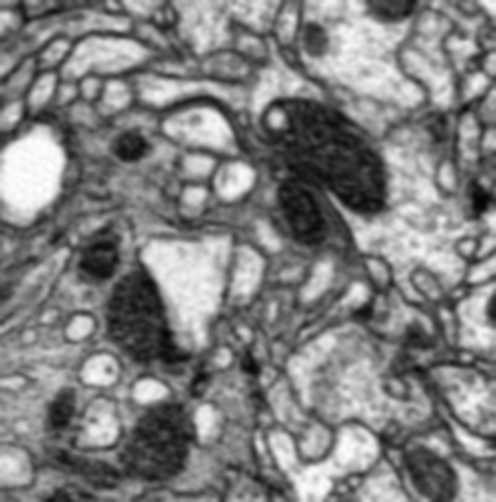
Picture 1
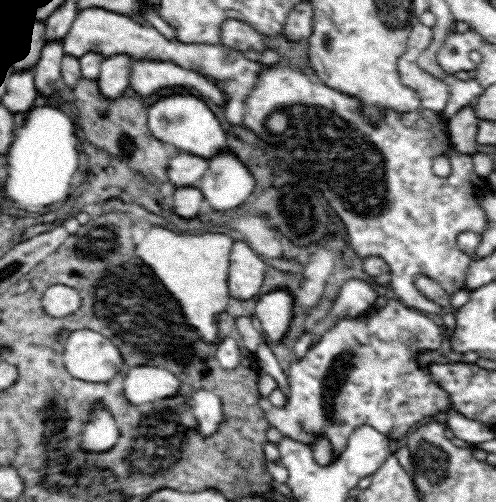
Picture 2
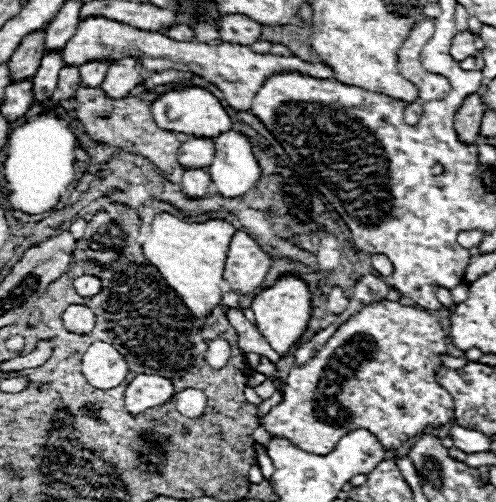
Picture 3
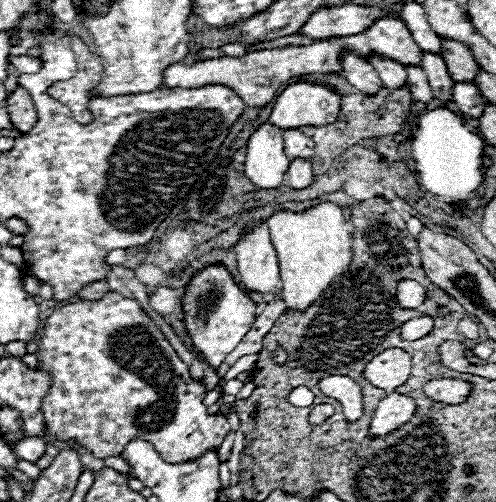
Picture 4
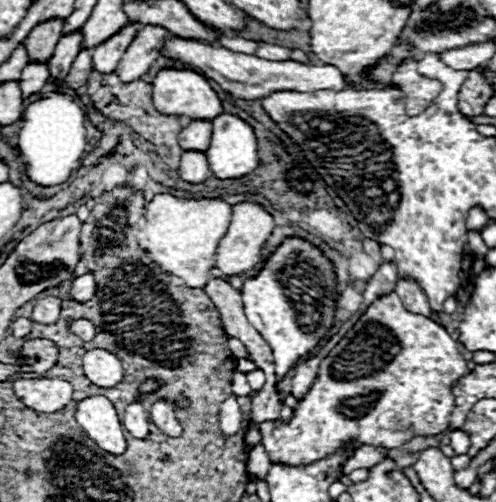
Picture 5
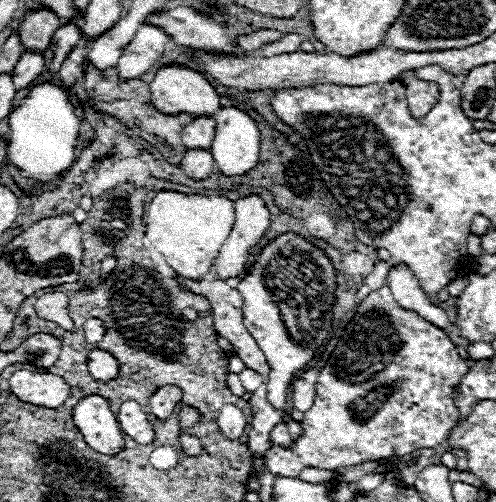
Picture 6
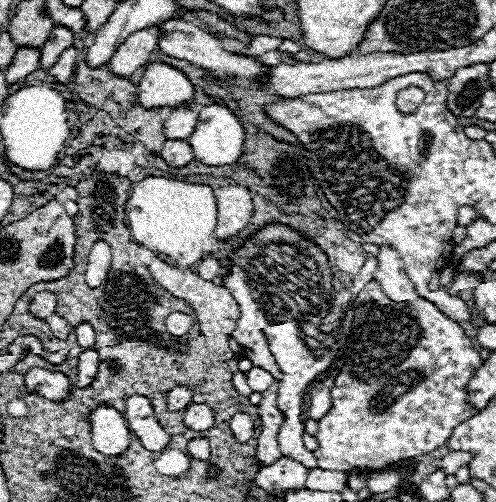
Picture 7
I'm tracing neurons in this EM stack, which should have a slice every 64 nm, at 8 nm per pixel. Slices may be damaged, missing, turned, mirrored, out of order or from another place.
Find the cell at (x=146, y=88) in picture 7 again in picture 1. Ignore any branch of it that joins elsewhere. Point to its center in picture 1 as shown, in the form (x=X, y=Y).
(x=202, y=128)

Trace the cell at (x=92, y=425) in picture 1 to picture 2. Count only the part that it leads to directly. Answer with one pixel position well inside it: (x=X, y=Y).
(x=102, y=435)

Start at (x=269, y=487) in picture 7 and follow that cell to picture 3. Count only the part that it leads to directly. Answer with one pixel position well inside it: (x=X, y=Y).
(x=378, y=373)

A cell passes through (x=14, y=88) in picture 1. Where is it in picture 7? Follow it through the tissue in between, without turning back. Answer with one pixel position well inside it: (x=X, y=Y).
(x=32, y=26)

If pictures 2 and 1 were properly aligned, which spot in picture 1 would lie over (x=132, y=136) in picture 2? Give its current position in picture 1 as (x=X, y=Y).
(x=139, y=138)

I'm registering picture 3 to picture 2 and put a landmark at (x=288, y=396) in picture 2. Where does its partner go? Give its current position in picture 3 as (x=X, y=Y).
(x=282, y=390)

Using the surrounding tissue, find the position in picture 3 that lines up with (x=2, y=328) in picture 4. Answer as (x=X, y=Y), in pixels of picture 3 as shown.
(x=488, y=334)

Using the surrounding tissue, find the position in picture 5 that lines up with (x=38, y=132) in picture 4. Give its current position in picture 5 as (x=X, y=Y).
(x=452, y=124)

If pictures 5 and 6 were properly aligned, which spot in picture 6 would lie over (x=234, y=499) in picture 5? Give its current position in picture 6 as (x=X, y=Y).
(x=236, y=500)

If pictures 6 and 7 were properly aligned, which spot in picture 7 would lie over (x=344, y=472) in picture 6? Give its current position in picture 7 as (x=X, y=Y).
(x=352, y=475)

